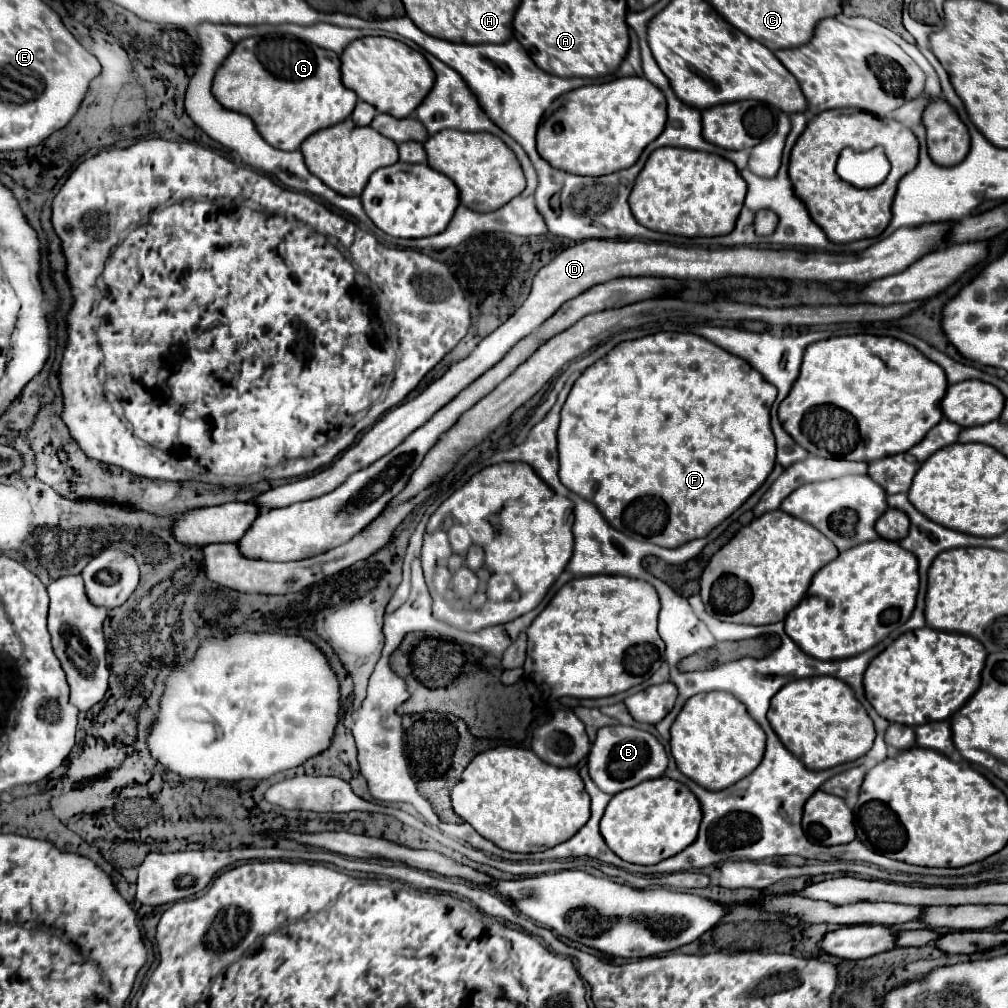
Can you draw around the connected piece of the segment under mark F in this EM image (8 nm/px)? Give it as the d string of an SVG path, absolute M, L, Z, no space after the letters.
M655 333L635 341L623 341L613 347L603 359L593 363L585 373L575 381L563 409L561 409L561 425L559 425L559 477L561 483L593 503L603 517L611 523L611 527L635 537L639 541L655 543L659 547L679 547L687 541L707 537L717 525L721 525L733 511L737 511L769 477L775 465L775 437L769 427L769 411L777 397L777 389L763 379L747 361L727 353L725 349L713 345L711 341L693 335L693 333Z

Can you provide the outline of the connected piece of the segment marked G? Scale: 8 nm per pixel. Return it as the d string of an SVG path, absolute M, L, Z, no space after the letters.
M265 35L239 41L215 73L215 99L253 119L263 139L281 151L297 151L319 129L347 119L357 95L341 83L341 59L337 53L291 35Z

